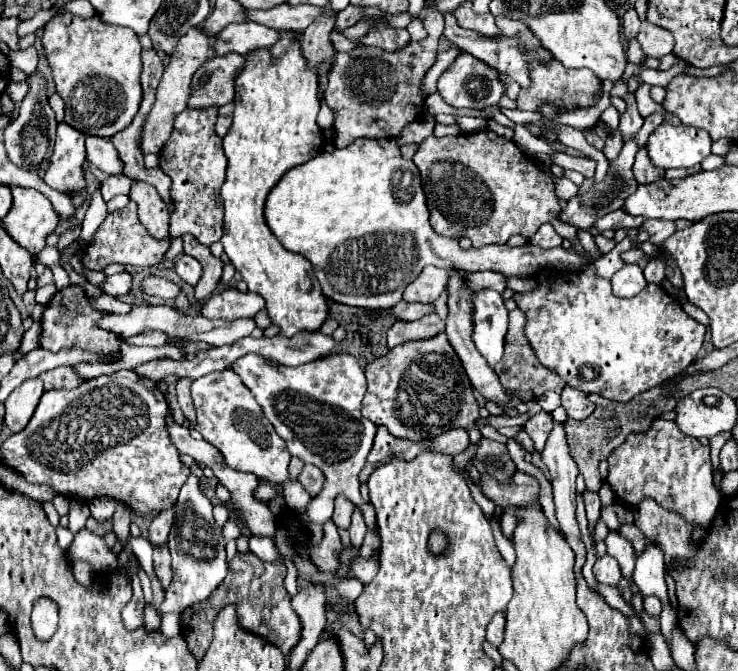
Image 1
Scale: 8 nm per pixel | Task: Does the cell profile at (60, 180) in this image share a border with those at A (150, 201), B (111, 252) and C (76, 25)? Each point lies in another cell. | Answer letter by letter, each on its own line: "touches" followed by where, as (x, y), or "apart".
A: apart
B: apart
C: touches (74, 127)

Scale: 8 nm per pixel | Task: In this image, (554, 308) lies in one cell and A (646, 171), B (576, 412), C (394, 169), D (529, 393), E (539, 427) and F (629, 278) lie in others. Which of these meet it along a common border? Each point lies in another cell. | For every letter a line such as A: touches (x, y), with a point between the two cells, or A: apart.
A: apart
B: touches (578, 389)
C: touches (562, 269)
D: touches (533, 350)
E: apart
F: touches (624, 297)

